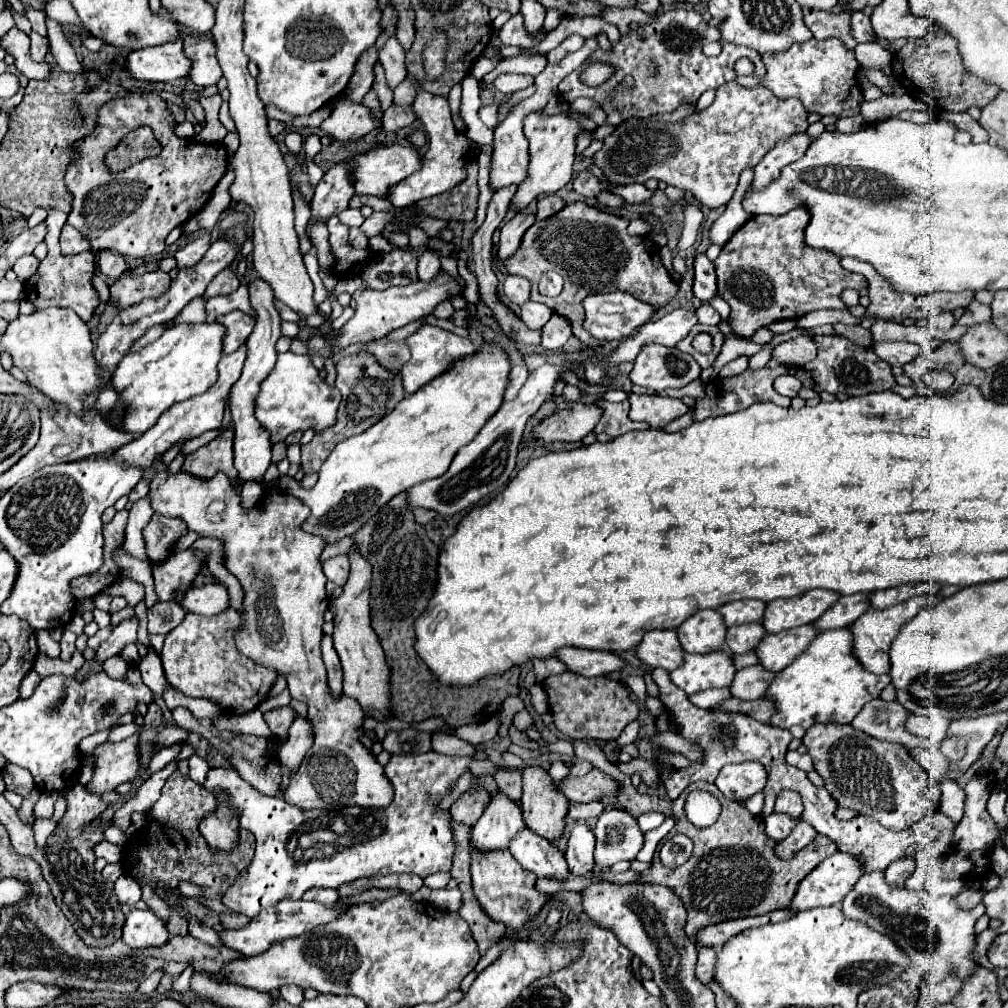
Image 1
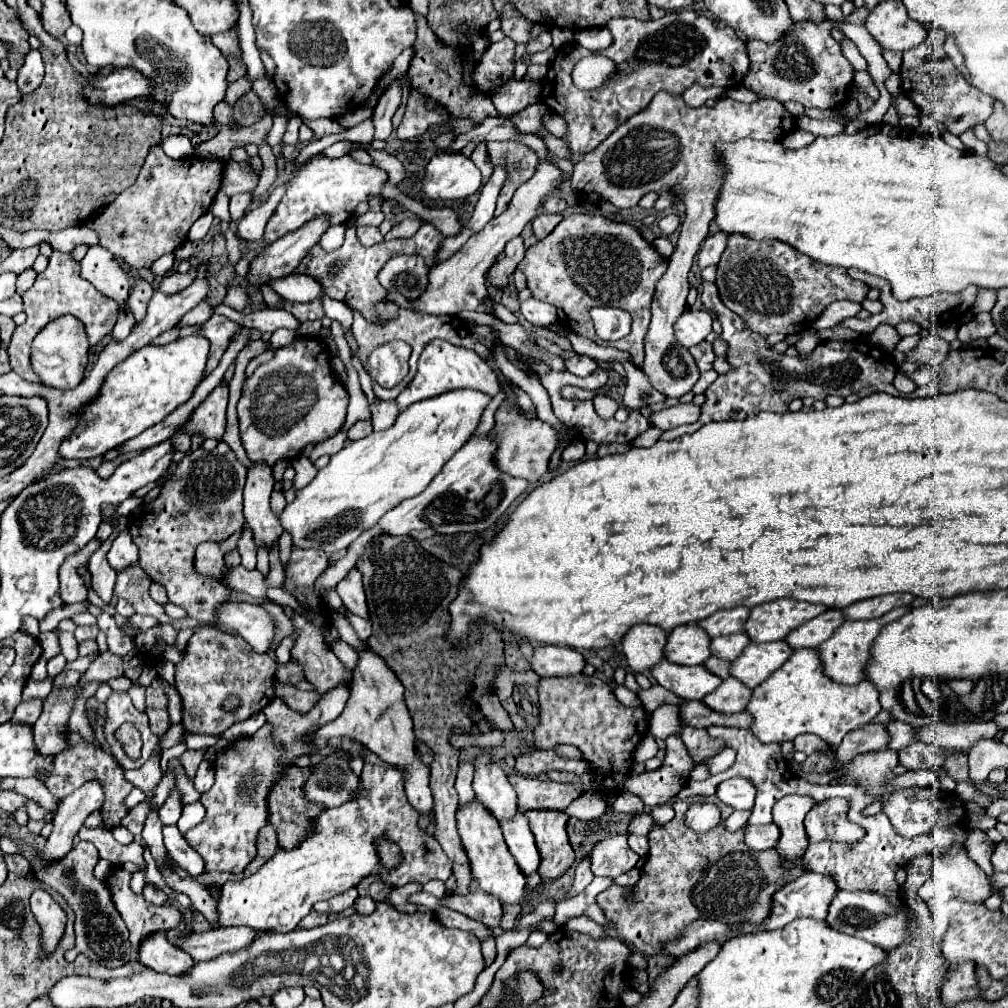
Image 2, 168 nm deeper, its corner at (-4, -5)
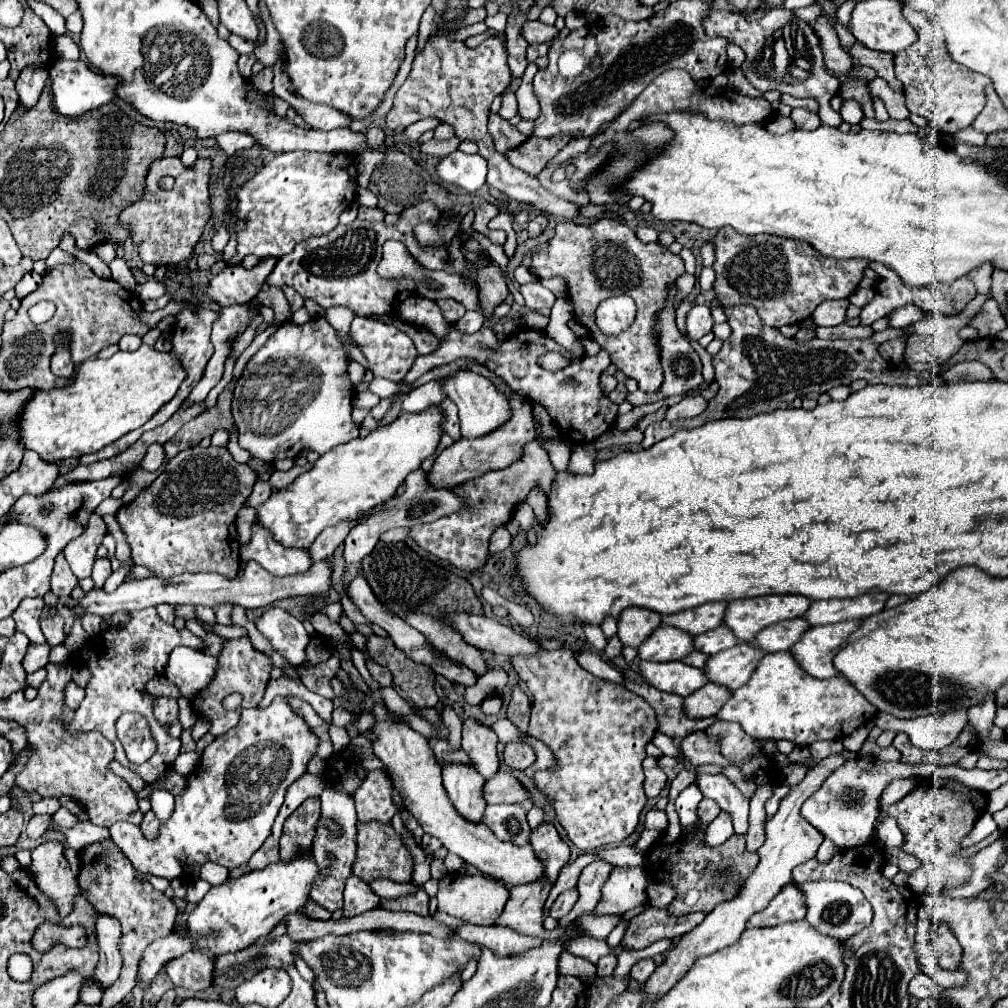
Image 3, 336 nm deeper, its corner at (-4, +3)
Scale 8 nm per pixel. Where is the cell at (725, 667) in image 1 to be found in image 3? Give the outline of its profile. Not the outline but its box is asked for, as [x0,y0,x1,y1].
[638,662,708,696]

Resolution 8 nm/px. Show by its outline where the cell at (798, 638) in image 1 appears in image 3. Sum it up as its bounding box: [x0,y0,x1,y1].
[704,642,766,690]

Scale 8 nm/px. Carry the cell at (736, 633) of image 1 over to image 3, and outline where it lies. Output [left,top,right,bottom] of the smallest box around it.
[694,624,738,656]

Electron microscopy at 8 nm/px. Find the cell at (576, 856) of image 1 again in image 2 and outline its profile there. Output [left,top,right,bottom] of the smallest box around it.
[566,858,592,898]

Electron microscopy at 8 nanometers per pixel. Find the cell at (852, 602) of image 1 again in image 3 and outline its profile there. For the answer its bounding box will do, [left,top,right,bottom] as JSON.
[754,618,812,652]

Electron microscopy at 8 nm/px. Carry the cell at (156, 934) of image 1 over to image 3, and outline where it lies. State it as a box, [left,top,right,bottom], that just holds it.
[164,952,214,990]

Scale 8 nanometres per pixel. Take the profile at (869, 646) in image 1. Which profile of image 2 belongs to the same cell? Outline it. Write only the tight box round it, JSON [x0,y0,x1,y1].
[816,608,910,684]

